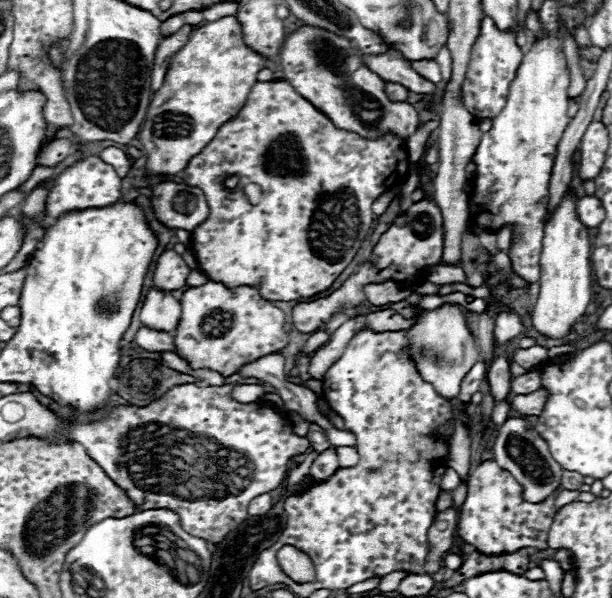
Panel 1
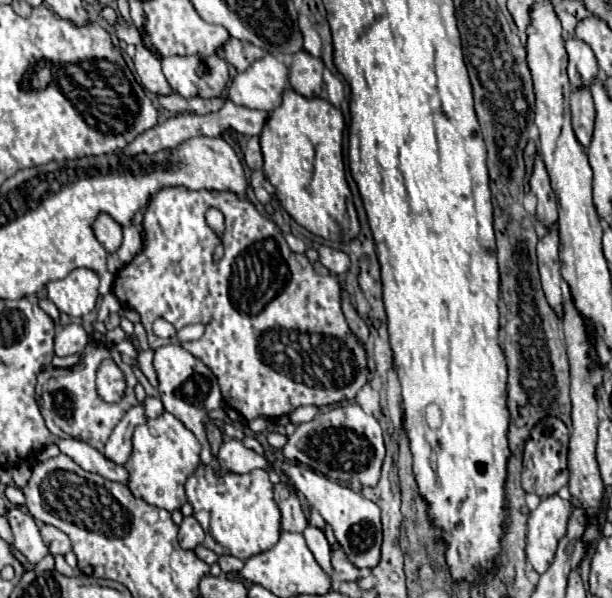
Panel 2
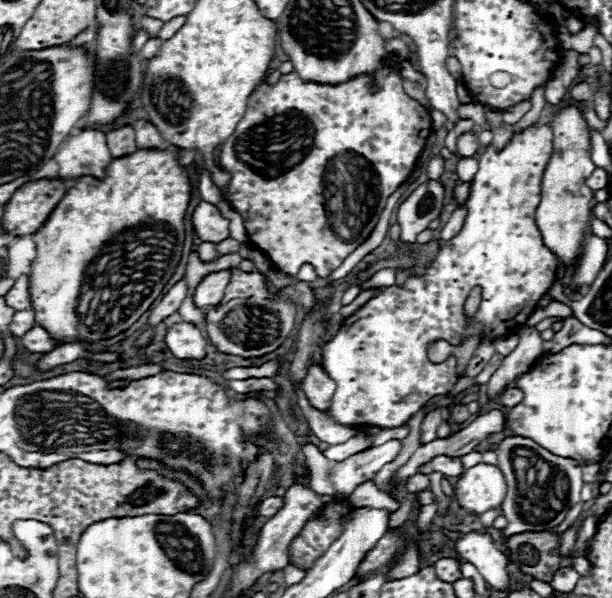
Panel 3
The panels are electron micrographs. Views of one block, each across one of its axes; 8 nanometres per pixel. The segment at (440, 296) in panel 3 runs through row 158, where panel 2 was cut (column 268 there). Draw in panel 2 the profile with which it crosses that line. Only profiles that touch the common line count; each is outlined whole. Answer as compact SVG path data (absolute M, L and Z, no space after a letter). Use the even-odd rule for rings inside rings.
M200 464L186 482L186 496L194 508L192 516L206 532L204 548L214 550L218 556L230 554L248 560L254 554L270 550L280 538L280 510L274 500L274 484L262 470L220 478L210 466Z

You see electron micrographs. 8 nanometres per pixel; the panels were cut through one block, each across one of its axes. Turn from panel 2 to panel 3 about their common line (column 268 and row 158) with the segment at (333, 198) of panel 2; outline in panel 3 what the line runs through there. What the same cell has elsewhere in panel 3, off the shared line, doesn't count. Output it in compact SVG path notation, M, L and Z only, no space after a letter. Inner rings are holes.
M170 146L162 150L136 150L124 158L114 158L102 180L78 178L48 222L32 234L36 242L36 258L32 262L30 294L36 322L50 332L52 338L68 342L70 338L102 340L128 330L160 296L172 278L184 248L186 228L184 216L190 202L188 170L180 166L182 148Z

